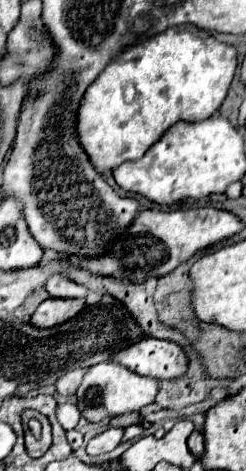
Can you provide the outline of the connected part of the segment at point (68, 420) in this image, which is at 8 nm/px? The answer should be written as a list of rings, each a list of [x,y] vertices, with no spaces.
[[[60,403],[58,409],[56,409],[56,417],[58,417],[58,423],[64,429],[74,429],[78,425],[80,411],[78,411],[78,407],[74,403]]]

